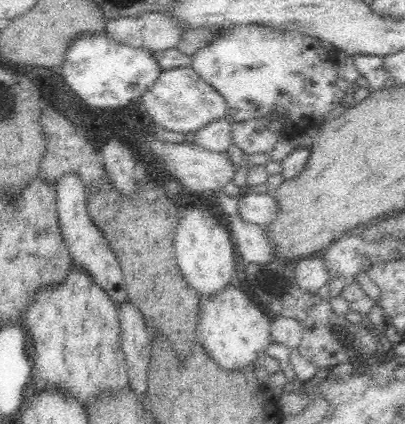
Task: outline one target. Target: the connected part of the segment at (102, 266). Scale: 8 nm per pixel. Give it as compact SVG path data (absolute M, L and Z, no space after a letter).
M70 172L62 178L62 182L55 187L55 191L59 229L68 249L72 267L77 266L89 274L92 282L99 286L117 307L122 306L124 302L127 302L124 277L114 253L107 245L108 241L90 220L90 215L87 213L86 189L83 183L73 172Z

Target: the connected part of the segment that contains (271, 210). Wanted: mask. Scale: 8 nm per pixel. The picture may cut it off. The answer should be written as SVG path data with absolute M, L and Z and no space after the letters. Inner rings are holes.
M242 193L237 198L237 205L237 215L242 220L262 226L271 221L278 210L271 193Z

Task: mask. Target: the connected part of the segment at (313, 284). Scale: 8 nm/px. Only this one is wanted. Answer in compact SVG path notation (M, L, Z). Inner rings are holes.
M321 254L308 256L293 263L294 283L308 294L318 294L318 290L327 284L328 273L323 265Z

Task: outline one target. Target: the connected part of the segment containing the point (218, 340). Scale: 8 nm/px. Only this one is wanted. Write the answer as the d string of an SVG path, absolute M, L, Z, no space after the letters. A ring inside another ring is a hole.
M235 281L218 296L199 298L195 337L197 344L204 349L208 358L211 358L212 362L216 366L220 366L224 372L244 372L244 370L248 370L248 367L254 367L263 360L265 351L271 343L270 322L271 317L267 317L263 308L256 305L254 301L250 300L248 294L242 291L240 282Z

